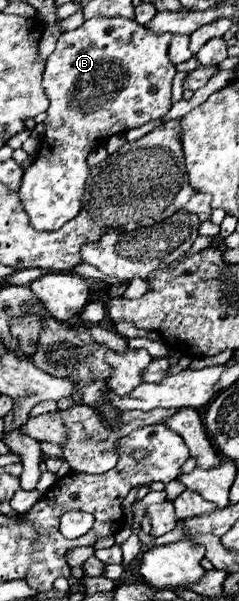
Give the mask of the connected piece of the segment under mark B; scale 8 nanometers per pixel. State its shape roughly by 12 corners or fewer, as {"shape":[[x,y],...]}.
{"shape":[[99,17],[49,55],[19,197],[37,231],[81,209],[97,141],[171,109],[171,35]]}

